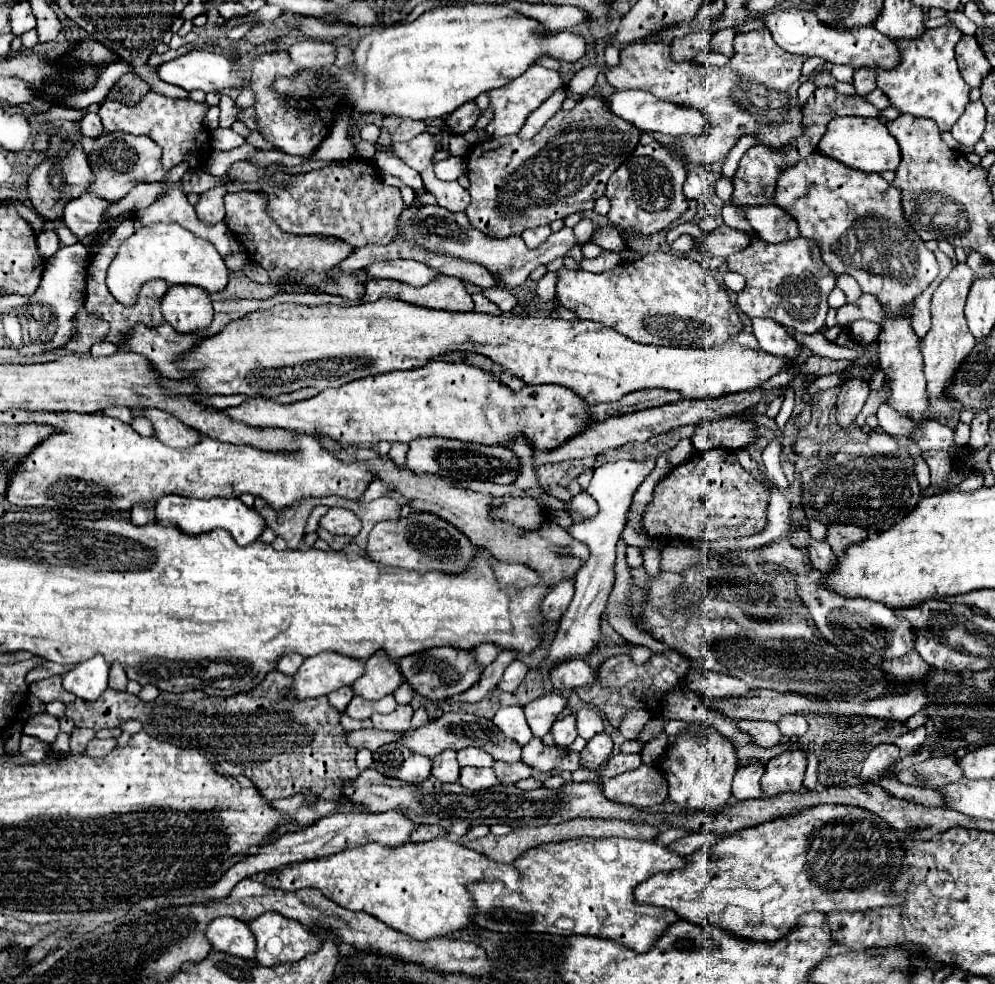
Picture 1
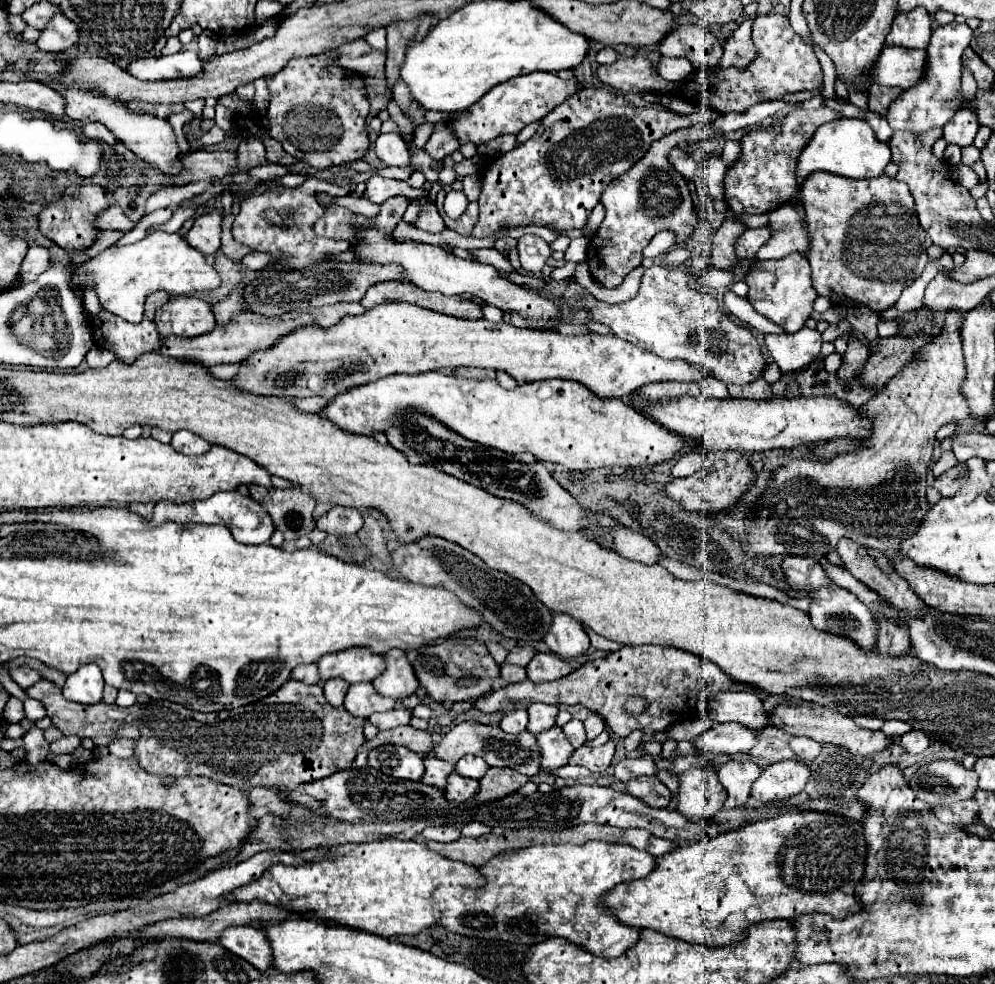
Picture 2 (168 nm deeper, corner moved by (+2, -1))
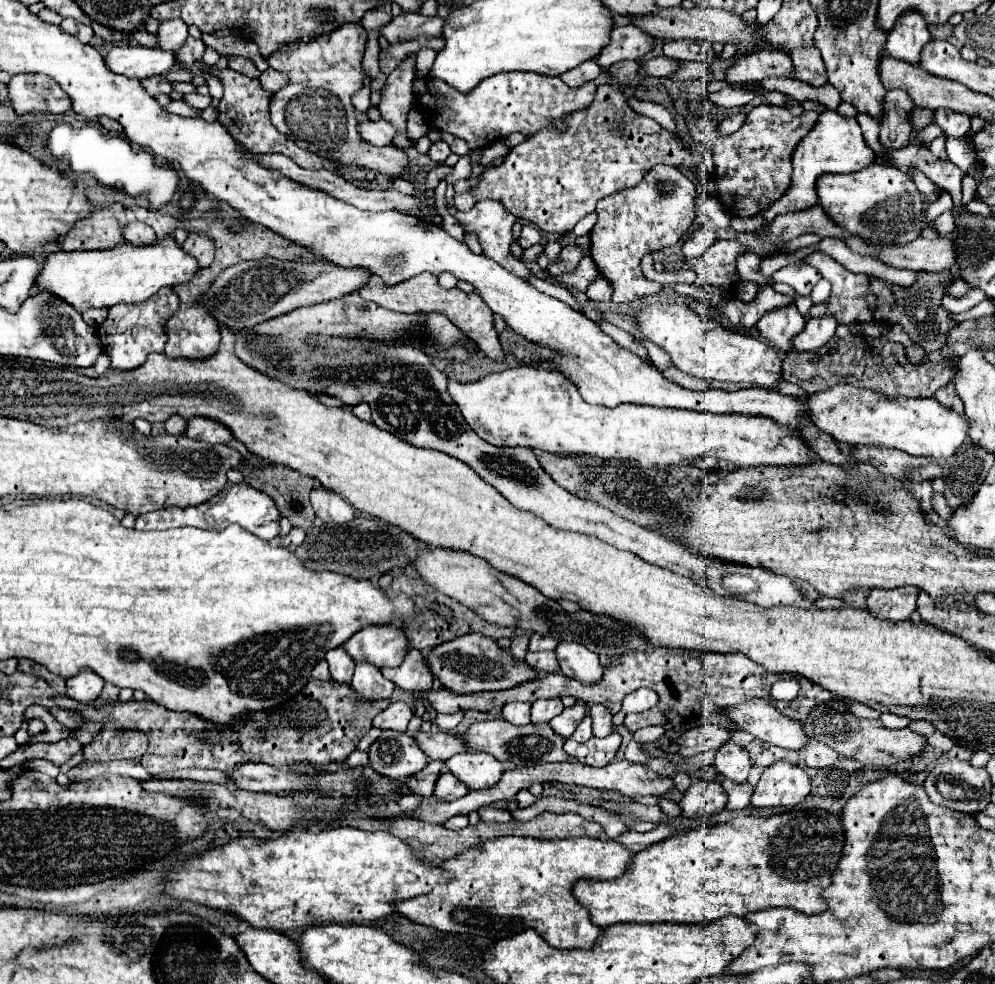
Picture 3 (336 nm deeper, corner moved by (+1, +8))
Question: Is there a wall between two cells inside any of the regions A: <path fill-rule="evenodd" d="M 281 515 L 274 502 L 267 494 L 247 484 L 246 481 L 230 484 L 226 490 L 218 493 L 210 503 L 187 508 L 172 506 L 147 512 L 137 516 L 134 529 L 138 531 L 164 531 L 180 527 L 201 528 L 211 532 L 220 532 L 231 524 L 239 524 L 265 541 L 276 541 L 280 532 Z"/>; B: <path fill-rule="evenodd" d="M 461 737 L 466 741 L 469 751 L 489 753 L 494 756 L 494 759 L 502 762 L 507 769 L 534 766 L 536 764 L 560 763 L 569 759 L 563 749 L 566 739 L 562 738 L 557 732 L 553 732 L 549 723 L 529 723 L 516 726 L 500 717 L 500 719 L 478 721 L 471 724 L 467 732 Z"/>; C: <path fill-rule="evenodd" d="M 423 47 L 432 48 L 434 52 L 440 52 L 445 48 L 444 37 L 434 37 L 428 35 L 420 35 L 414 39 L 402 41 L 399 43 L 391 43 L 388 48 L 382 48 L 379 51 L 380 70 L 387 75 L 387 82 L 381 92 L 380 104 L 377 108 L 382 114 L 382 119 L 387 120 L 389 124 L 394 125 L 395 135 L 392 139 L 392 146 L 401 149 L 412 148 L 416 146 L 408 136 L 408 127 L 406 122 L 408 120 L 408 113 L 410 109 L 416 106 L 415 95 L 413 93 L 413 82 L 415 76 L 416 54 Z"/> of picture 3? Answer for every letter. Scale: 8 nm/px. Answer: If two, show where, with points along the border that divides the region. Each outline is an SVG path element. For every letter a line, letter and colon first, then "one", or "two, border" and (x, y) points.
A: one
B: one
C: two, border (414, 56), (409, 56), (387, 75)

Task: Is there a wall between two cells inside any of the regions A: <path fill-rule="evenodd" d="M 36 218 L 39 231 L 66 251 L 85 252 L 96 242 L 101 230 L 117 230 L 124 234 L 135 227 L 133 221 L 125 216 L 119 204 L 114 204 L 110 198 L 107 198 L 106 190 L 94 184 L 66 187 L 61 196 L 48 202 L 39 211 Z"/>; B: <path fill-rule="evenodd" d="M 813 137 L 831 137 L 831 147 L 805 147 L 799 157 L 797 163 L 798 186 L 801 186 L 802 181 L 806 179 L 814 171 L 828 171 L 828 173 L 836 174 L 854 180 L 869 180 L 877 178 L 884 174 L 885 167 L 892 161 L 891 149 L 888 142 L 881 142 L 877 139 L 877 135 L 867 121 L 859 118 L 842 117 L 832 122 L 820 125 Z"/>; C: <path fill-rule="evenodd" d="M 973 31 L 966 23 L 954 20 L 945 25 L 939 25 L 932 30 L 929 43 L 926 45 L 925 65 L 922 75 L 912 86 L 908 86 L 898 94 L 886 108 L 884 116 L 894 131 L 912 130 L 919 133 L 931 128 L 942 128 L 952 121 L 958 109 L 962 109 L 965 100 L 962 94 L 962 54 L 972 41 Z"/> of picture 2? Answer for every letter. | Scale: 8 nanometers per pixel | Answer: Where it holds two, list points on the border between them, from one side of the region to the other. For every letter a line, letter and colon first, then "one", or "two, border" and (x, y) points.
A: two, border (111, 203), (93, 216), (92, 223), (99, 231)
B: one
C: one

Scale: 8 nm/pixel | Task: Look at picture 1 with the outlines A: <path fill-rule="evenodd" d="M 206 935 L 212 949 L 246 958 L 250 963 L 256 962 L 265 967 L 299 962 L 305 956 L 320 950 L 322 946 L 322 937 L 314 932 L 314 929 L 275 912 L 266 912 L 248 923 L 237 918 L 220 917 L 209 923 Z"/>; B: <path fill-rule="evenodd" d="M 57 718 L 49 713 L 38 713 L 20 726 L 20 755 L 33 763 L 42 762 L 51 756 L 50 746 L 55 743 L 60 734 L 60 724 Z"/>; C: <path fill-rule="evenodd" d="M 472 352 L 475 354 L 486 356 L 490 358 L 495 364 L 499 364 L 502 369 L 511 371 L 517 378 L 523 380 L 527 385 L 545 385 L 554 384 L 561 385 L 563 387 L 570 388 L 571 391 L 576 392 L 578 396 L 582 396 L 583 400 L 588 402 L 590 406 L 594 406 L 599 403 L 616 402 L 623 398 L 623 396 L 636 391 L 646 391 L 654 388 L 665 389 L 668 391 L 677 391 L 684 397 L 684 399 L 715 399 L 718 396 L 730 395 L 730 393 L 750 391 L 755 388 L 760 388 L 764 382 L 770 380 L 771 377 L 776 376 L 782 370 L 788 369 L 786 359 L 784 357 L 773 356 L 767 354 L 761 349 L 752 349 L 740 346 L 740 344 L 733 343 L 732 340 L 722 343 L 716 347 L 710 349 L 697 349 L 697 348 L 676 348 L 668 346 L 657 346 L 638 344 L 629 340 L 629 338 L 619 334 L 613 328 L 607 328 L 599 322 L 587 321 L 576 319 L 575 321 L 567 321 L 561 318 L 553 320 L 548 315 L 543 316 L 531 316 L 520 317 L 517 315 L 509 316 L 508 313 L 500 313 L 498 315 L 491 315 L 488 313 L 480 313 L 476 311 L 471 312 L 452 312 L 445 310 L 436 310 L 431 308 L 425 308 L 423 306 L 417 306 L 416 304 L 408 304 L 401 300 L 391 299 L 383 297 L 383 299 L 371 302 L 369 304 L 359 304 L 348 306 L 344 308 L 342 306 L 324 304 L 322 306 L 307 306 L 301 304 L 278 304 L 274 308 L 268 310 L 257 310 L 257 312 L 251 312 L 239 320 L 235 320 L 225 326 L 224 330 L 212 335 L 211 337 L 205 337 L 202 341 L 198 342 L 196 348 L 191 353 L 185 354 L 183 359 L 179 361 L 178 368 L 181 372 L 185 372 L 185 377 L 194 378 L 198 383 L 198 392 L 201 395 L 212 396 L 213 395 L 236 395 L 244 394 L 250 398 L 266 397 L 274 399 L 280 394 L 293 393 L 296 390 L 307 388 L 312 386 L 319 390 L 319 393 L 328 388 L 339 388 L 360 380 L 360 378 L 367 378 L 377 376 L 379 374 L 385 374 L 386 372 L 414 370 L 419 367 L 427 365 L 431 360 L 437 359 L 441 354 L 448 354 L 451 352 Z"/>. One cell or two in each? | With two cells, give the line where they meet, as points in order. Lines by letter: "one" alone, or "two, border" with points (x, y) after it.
A: two, border (248, 923), (247, 926), (255, 939), (254, 961)
B: two, border (22, 735), (26, 734), (36, 737), (49, 746)
C: one

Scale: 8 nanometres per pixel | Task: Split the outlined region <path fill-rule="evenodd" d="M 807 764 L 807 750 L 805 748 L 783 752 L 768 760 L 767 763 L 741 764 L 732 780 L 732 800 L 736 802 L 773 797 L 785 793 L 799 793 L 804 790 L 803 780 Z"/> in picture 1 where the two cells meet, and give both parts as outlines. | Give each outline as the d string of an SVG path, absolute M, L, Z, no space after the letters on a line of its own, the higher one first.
M805 748L786 751L768 760L760 781L764 797L799 793L804 790L803 780L807 764Z
M766 763L741 764L732 780L732 800L743 801L748 799L764 798L760 781L765 772Z

